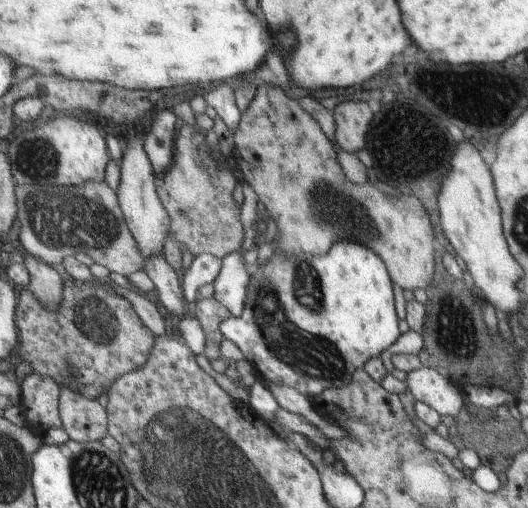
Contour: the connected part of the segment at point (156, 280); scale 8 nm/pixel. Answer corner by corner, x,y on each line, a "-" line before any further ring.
163,254
147,258
144,272
156,287
157,298
163,304
163,308
169,314
180,317
185,312
186,299
183,298
176,271
167,264

